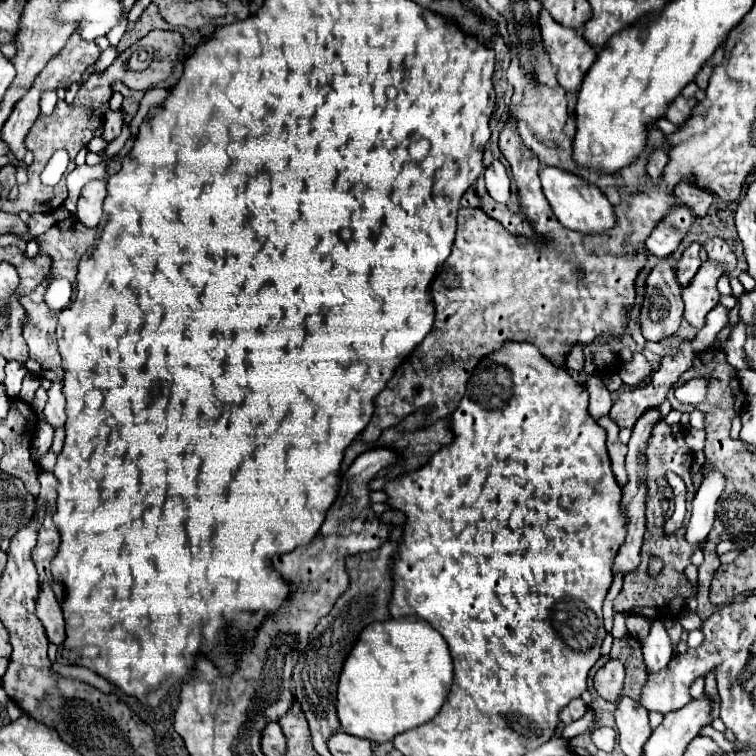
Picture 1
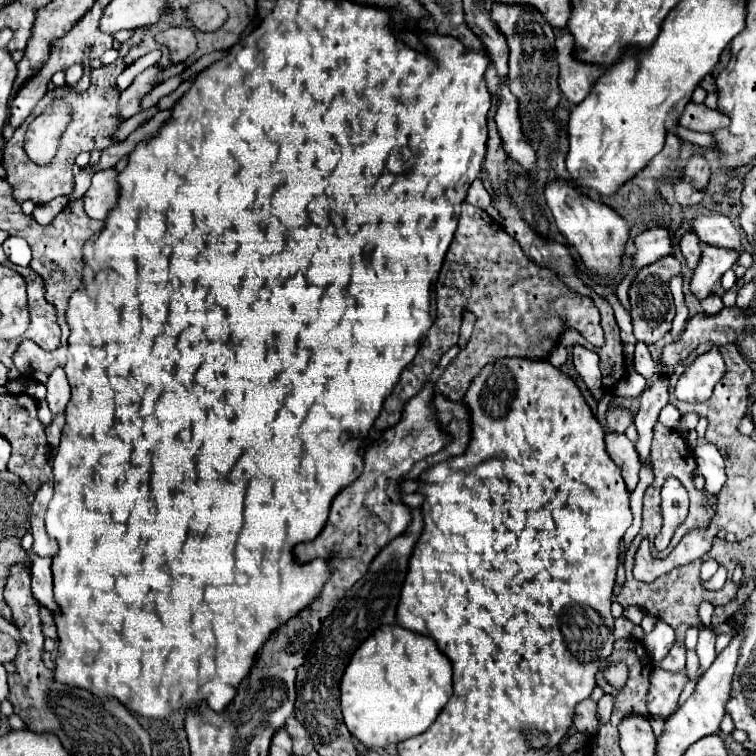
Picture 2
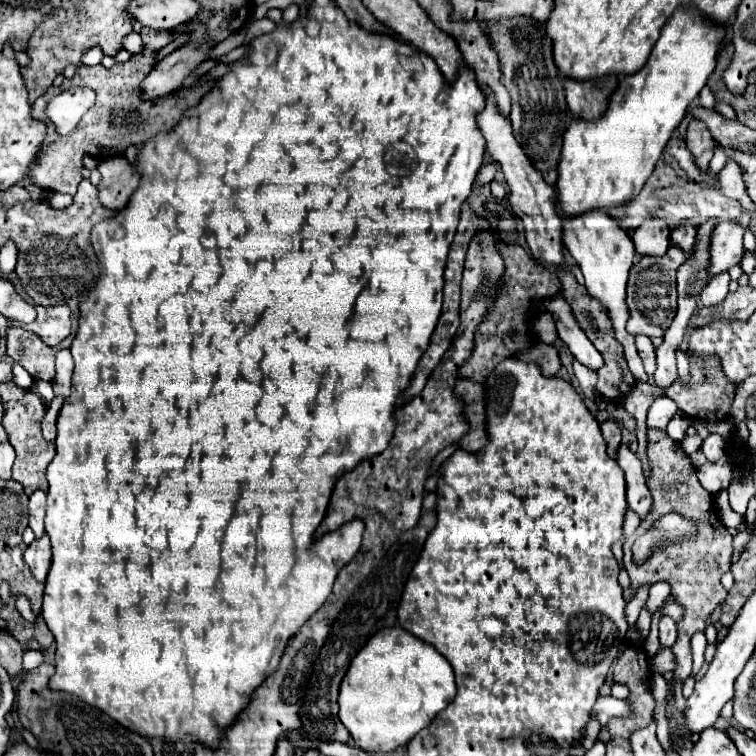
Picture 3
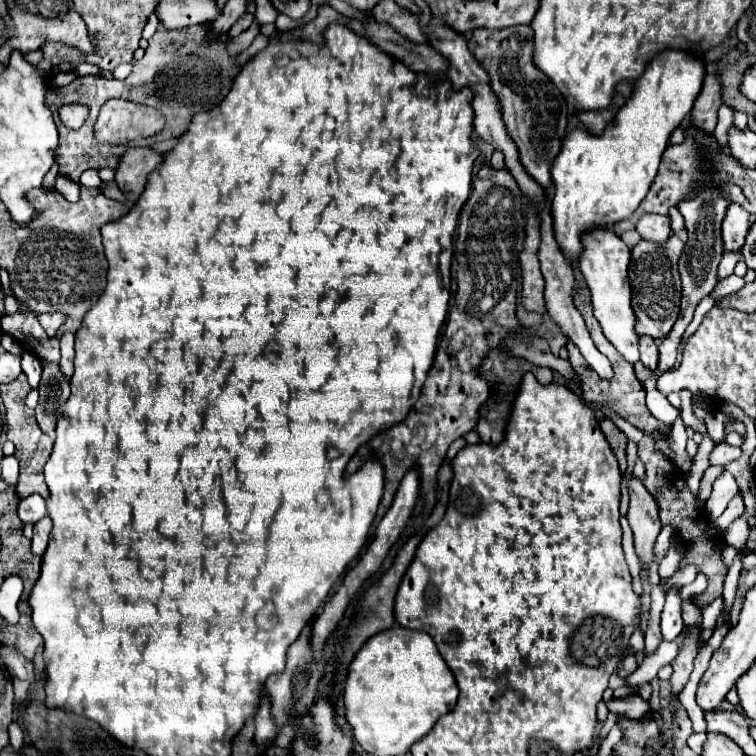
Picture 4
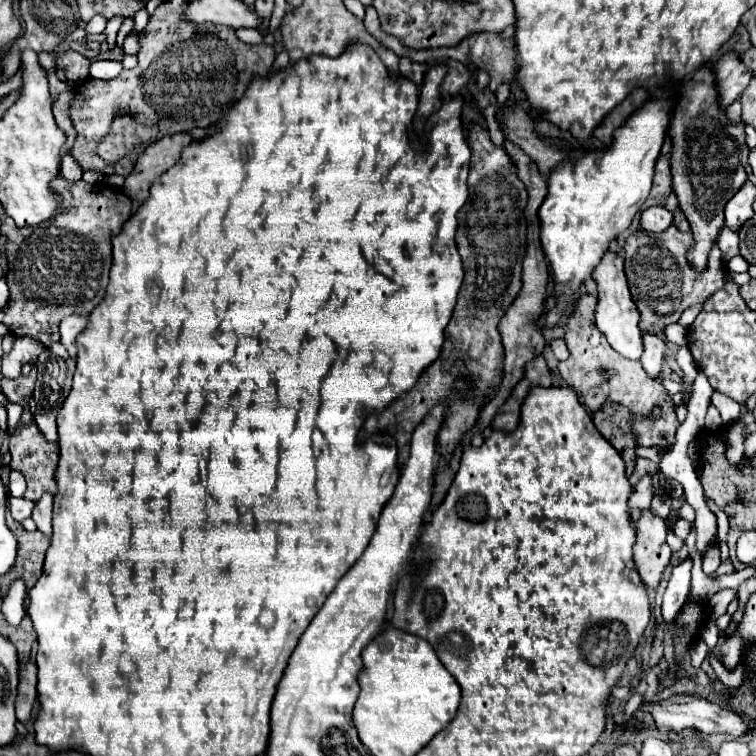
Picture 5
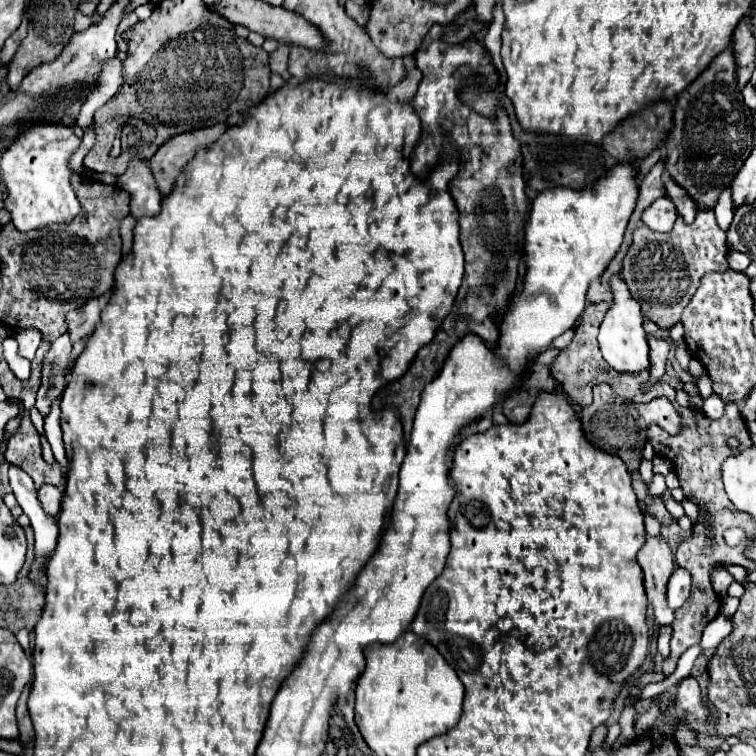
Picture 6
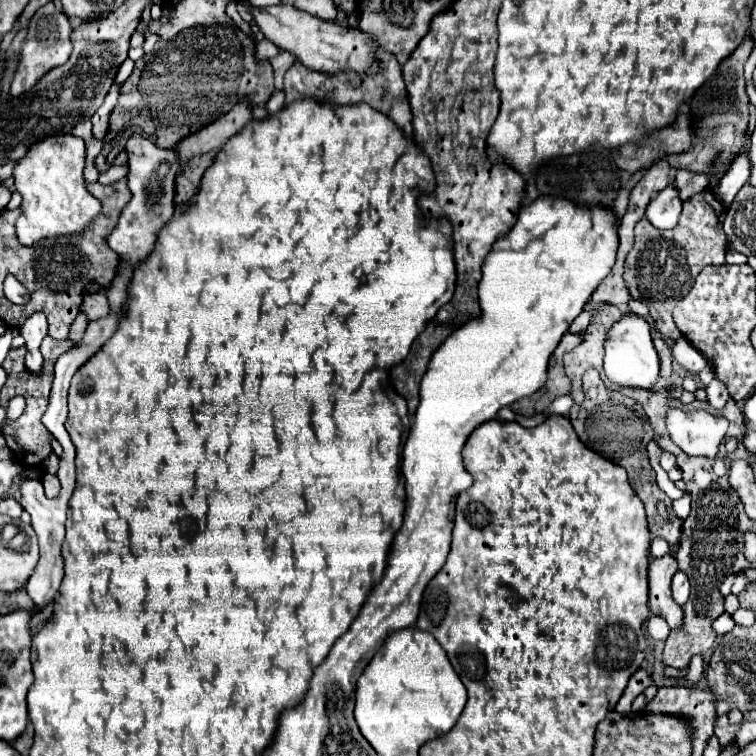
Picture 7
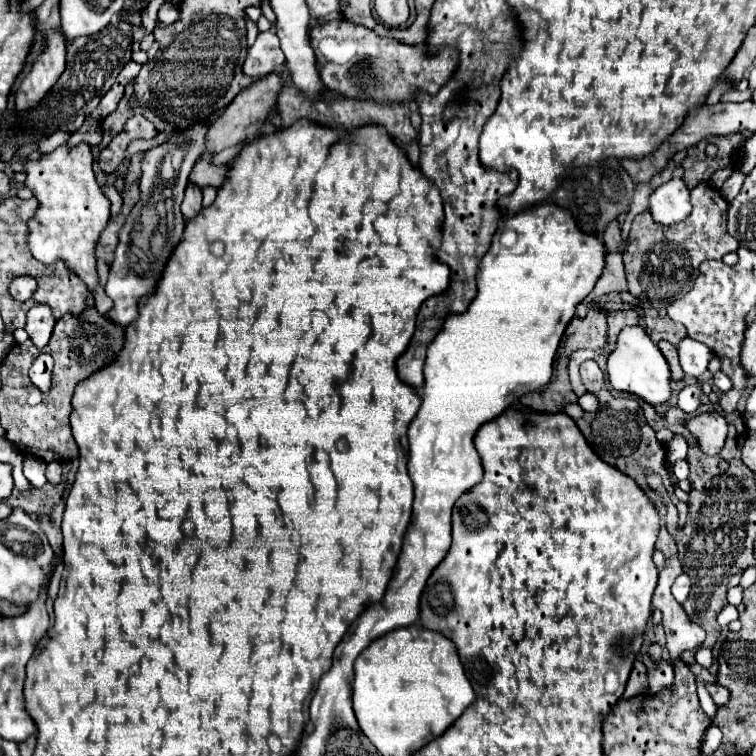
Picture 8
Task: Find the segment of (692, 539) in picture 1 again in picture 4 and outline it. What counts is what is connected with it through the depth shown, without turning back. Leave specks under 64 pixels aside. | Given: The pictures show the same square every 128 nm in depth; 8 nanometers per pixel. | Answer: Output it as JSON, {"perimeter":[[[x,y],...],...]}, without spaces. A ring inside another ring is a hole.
{"perimeter":[[[712,412],[712,414],[708,414],[708,418],[704,418],[704,424],[706,424],[708,436],[710,436],[714,442],[724,436],[724,414],[722,414],[722,412]]]}

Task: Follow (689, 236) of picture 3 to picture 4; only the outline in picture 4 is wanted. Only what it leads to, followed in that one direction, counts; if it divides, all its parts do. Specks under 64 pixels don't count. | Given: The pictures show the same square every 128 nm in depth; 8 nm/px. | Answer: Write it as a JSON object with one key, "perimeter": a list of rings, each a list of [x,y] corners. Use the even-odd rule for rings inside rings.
{"perimeter":[[[670,208],[668,216],[670,216],[670,220],[672,220],[672,232],[674,232],[674,234],[676,234],[680,240],[684,240],[684,242],[686,242],[686,228],[684,228],[684,218],[682,218],[682,214],[678,212],[678,208]]]}

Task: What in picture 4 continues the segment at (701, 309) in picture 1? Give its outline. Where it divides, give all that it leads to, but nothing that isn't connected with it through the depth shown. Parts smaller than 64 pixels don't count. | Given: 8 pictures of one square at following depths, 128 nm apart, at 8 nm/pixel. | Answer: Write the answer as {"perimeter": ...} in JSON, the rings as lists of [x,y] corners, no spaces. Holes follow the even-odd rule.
{"perimeter":[[[736,202],[728,206],[726,218],[722,222],[722,238],[724,238],[724,250],[740,250],[744,244],[744,238],[748,234],[750,226],[750,214]]]}

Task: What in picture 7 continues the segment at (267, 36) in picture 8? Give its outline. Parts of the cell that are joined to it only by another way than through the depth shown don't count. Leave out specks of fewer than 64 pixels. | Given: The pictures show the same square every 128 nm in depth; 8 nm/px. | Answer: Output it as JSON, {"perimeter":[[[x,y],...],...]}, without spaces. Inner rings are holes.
{"perimeter":[[[270,40],[256,42],[256,60],[258,62],[268,62],[278,54],[280,54],[280,48],[274,42],[270,42]]]}

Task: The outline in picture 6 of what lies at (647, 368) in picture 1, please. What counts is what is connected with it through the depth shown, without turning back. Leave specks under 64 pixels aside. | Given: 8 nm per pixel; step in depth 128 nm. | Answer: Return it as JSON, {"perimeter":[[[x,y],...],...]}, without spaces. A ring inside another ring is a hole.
{"perimeter":[[[648,336],[650,344],[650,376],[654,380],[660,380],[666,372],[666,358],[668,358],[668,342],[658,336]]]}

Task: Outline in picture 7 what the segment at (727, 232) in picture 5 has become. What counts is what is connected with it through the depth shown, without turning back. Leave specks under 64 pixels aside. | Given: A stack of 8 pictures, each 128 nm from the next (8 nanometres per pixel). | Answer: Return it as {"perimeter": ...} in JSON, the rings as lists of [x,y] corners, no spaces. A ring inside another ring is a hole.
{"perimeter":[[[748,154],[736,156],[736,160],[730,166],[730,170],[720,180],[720,186],[714,190],[716,198],[720,198],[720,202],[724,206],[730,206],[734,196],[736,196],[736,192],[748,182],[750,174],[752,174],[752,162],[750,162]]]}

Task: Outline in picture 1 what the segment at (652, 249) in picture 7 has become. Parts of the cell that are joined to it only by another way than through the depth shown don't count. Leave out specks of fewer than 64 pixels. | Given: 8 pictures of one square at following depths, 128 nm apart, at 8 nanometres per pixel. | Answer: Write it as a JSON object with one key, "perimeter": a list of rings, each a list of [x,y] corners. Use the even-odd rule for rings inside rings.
{"perimeter":[[[660,260],[646,278],[644,302],[640,308],[640,326],[646,340],[660,342],[672,336],[684,314],[684,304],[680,298],[680,286],[676,282],[674,268],[668,260]]]}

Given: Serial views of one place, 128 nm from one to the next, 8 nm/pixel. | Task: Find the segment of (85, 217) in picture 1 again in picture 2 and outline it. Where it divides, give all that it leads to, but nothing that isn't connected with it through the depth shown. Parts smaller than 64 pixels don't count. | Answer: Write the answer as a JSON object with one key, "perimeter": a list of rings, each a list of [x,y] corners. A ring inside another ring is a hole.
{"perimeter":[[[106,168],[92,176],[92,184],[84,194],[84,210],[90,218],[104,220],[108,212],[116,206],[120,194],[120,184],[116,176],[116,168]]]}

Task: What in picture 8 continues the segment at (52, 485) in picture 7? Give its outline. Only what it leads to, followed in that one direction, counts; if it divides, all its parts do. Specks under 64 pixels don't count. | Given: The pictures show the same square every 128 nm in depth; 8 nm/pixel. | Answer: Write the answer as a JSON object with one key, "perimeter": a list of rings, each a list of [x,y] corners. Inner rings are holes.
{"perimeter":[[[52,460],[46,470],[46,478],[50,484],[58,484],[62,480],[62,464],[58,460]]]}

